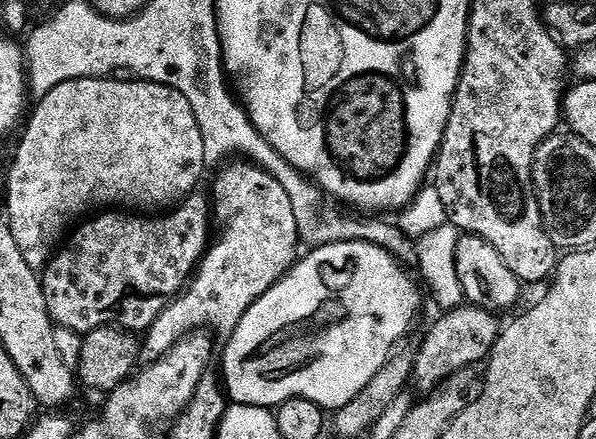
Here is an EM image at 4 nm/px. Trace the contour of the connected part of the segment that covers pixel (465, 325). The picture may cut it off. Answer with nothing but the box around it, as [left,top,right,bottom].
[412,305,500,393]

